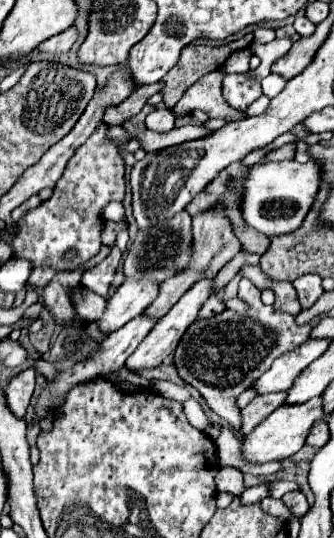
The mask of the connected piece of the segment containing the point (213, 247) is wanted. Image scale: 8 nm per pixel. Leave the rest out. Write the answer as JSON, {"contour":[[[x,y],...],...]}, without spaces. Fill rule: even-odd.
{"contour":[[[216,205],[214,209],[204,211],[204,213],[198,213],[198,215],[194,217],[194,221],[192,221],[192,233],[194,233],[194,245],[192,245],[192,249],[196,249],[196,257],[192,259],[192,265],[190,265],[188,269],[184,269],[184,273],[178,273],[176,277],[172,277],[172,281],[166,281],[164,285],[160,285],[158,297],[146,307],[144,315],[152,317],[152,319],[162,319],[162,317],[172,309],[172,305],[174,305],[196,281],[216,277],[218,271],[220,271],[238,251],[242,251],[242,245],[240,245],[240,241],[234,237],[230,219],[228,219],[228,215],[224,213],[224,207],[222,207],[222,205]]]}

